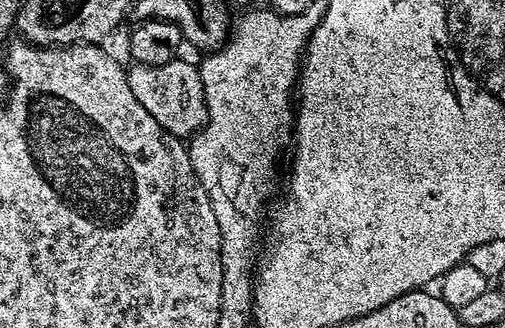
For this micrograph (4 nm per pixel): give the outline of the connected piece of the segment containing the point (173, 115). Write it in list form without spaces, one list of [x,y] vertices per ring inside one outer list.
[[[185,58],[167,62],[163,66],[133,64],[127,72],[131,94],[143,105],[143,110],[159,122],[162,133],[178,138],[192,137],[194,132],[204,128],[207,114],[205,91],[201,81],[201,69],[196,63],[188,64]]]

